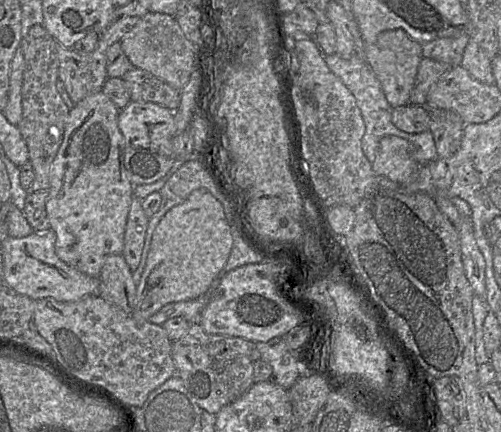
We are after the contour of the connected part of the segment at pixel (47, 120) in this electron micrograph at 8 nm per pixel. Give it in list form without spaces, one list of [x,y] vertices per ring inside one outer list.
[[[36,24],[30,28],[26,38],[22,38],[20,46],[25,68],[22,82],[22,117],[17,126],[27,144],[29,161],[34,170],[34,180],[28,192],[37,192],[49,189],[50,166],[62,143],[70,108],[56,88],[59,68],[58,42],[42,24]]]

